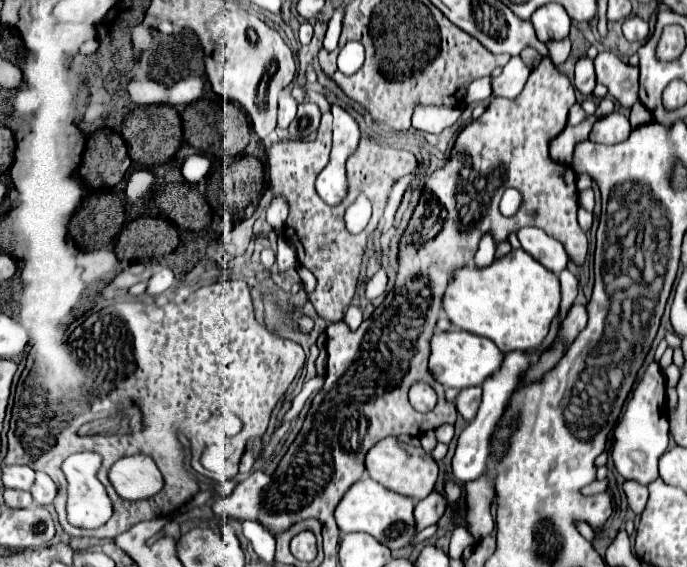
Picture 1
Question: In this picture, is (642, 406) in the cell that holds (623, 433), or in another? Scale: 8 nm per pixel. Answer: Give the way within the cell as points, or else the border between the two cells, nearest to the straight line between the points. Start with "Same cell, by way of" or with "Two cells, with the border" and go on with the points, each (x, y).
Same cell, by way of (641, 425)

